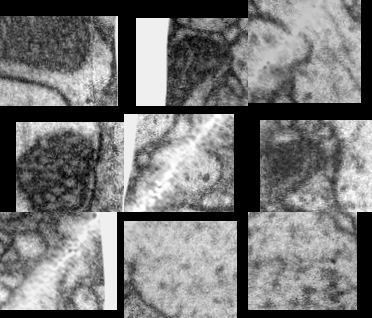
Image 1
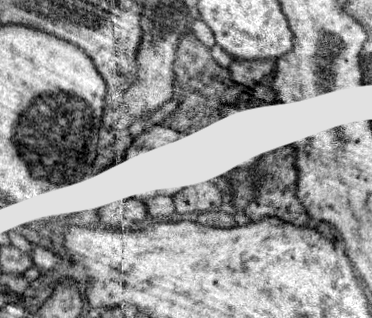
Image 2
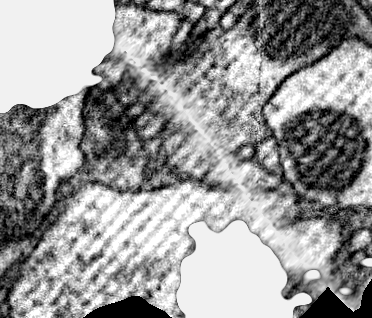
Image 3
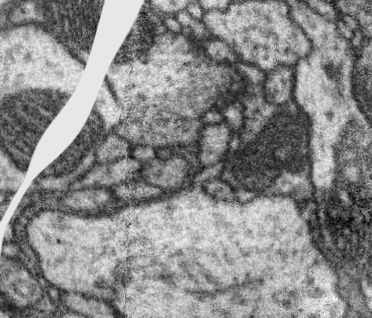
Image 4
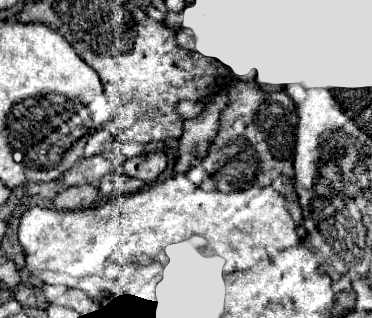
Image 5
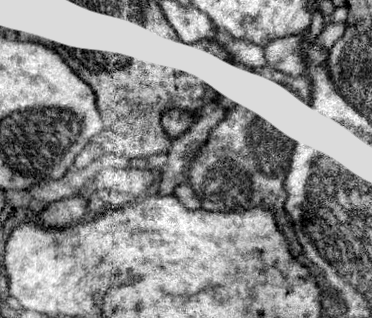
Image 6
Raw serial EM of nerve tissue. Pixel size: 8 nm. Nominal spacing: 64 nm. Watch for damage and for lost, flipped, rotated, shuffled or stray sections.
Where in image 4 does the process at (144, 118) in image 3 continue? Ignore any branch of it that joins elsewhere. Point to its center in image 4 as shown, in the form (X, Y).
(214, 146)

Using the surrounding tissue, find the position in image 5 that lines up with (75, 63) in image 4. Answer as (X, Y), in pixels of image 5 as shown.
(81, 67)

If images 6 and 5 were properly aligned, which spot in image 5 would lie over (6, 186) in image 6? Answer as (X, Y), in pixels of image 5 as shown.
(11, 175)

